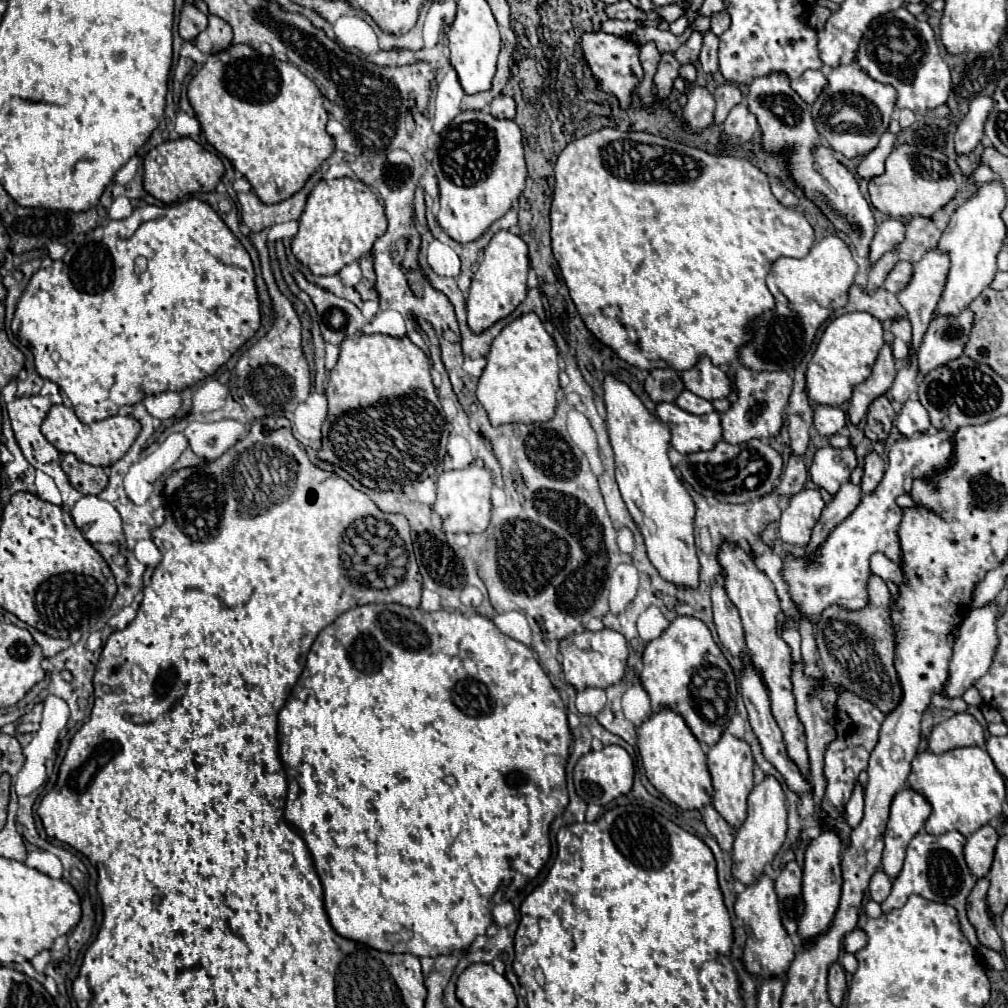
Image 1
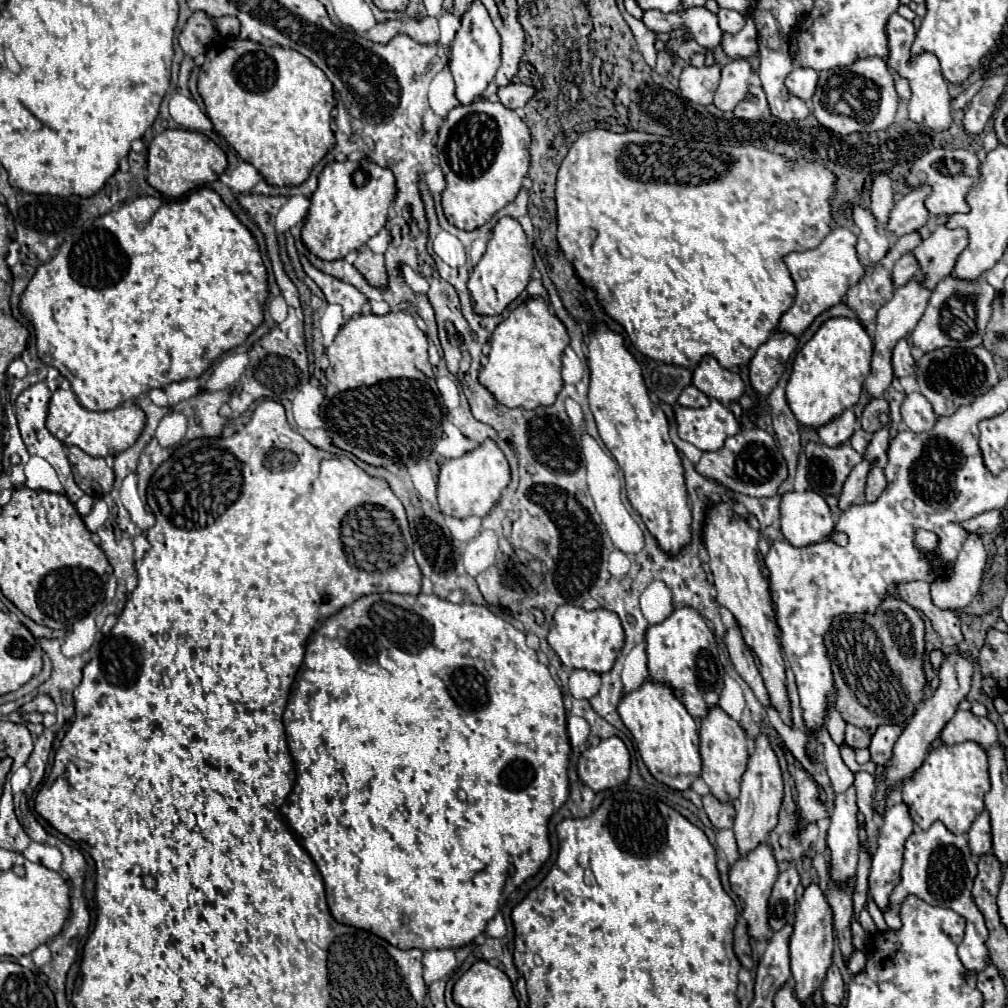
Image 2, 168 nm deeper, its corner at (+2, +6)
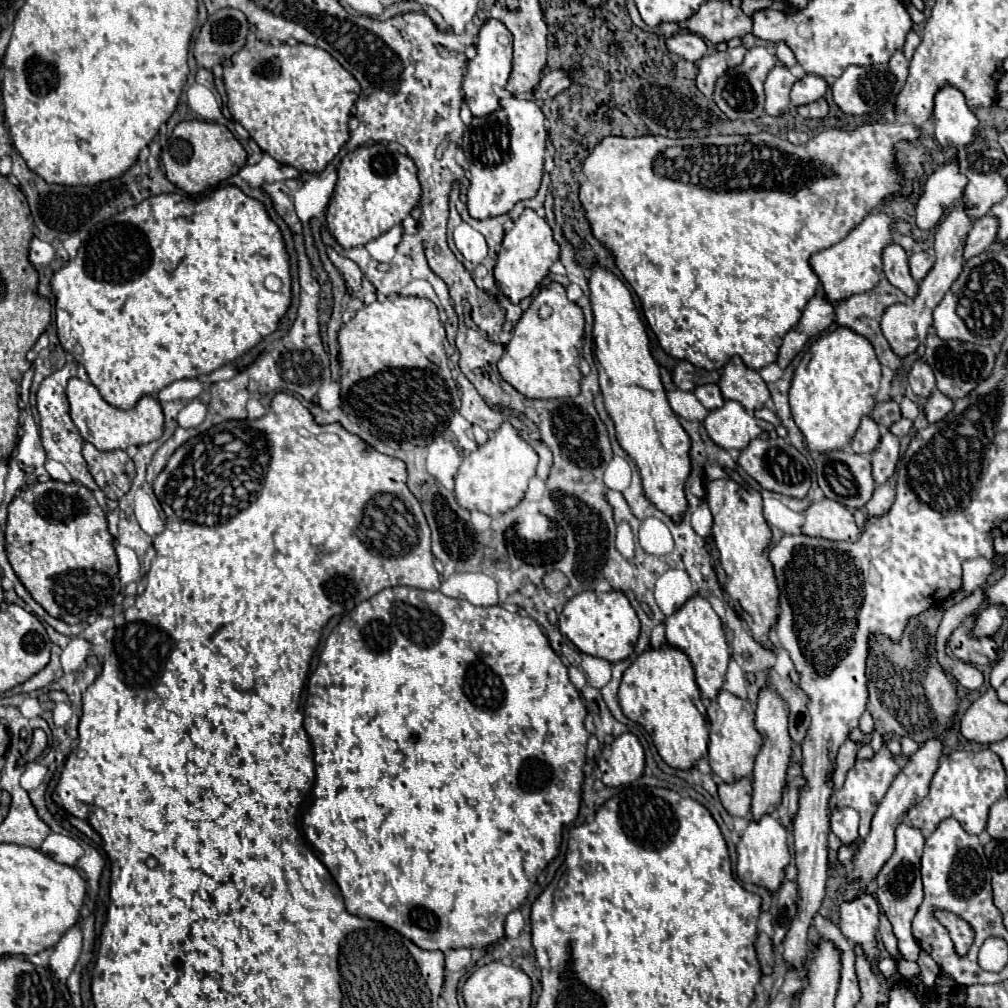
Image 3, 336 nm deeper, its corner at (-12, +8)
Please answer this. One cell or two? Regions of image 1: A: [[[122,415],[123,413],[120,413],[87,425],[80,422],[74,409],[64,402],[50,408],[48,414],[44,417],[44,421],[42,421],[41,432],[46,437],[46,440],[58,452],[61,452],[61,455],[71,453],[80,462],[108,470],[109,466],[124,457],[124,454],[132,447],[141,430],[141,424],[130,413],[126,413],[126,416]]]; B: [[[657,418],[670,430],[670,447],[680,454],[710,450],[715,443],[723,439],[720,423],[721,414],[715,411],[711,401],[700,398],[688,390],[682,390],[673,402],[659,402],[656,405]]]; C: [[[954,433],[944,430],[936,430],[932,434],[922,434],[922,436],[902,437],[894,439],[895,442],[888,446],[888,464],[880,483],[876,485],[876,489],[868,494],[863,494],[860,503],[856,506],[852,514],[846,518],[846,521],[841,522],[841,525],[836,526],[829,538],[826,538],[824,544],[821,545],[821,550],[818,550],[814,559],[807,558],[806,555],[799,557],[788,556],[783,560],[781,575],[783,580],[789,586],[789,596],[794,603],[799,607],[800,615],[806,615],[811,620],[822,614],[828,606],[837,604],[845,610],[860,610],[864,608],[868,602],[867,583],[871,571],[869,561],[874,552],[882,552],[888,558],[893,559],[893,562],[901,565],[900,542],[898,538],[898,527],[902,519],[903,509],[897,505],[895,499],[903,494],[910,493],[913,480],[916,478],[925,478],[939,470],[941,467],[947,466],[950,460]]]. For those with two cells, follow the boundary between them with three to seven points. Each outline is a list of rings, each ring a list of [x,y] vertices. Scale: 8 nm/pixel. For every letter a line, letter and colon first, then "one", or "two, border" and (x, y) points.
A: one
B: two, border (674, 403), (698, 415), (714, 411)
C: one

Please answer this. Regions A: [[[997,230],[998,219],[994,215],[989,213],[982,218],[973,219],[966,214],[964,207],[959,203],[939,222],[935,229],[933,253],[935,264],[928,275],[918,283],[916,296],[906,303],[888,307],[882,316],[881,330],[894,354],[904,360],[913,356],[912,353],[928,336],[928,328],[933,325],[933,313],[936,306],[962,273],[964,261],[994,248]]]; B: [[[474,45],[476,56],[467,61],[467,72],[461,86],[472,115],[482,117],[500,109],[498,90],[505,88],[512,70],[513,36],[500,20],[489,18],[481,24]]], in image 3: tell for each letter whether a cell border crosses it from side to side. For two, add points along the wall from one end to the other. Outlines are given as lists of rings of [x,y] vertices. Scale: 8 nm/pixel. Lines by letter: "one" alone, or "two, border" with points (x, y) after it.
A: two, border (973, 219), (962, 248), (964, 260)
B: one

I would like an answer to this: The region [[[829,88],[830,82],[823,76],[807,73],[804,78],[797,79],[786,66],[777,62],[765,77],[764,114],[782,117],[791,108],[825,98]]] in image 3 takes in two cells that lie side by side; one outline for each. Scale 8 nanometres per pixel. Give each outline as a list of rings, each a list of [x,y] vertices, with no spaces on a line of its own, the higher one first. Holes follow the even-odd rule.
[[[779,62],[775,63],[775,66],[766,75],[763,85],[765,115],[782,117],[791,110],[790,91],[796,82],[797,78],[786,66]]]
[[[807,73],[804,78],[797,79],[797,82],[791,88],[790,101],[792,108],[825,98],[824,95],[829,88],[830,82],[823,76]]]

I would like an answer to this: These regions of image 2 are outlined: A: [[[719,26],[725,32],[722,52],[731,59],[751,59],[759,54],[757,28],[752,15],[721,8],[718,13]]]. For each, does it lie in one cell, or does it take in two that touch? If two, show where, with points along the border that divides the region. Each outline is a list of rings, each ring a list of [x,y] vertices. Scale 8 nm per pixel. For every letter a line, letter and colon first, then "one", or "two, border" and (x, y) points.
A: two, border (748, 14), (745, 18), (745, 24), (738, 31), (735, 33), (725, 33)

